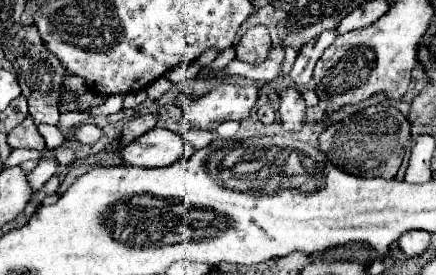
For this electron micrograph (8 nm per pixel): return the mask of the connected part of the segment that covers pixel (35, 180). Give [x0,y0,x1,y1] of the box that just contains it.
[28,159,56,191]

